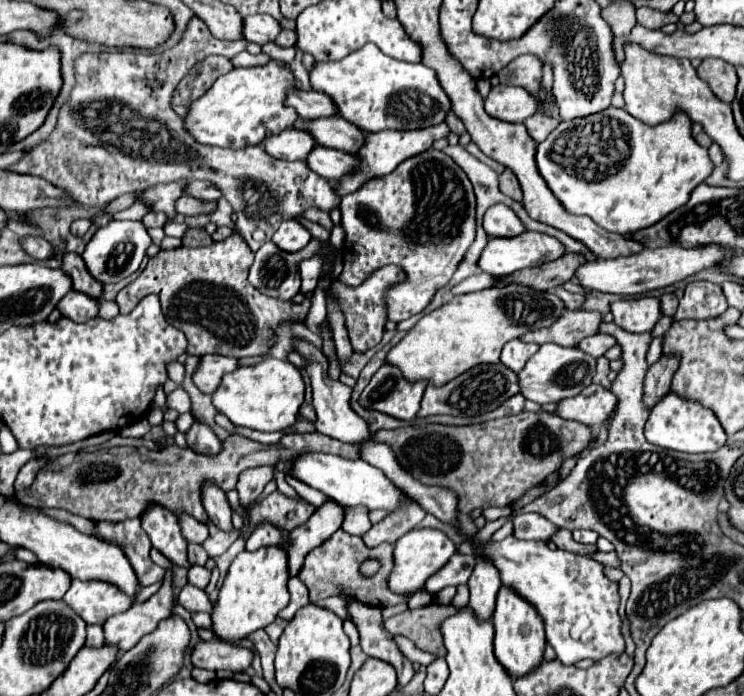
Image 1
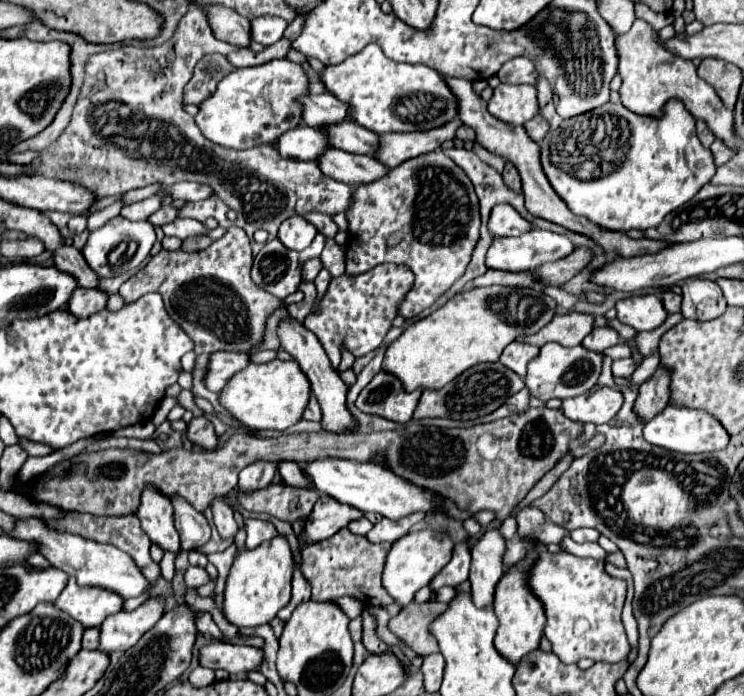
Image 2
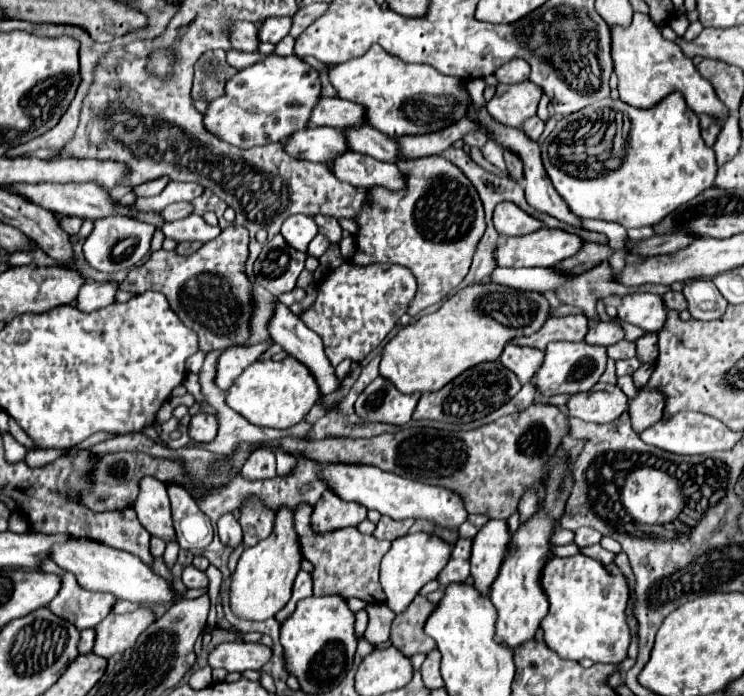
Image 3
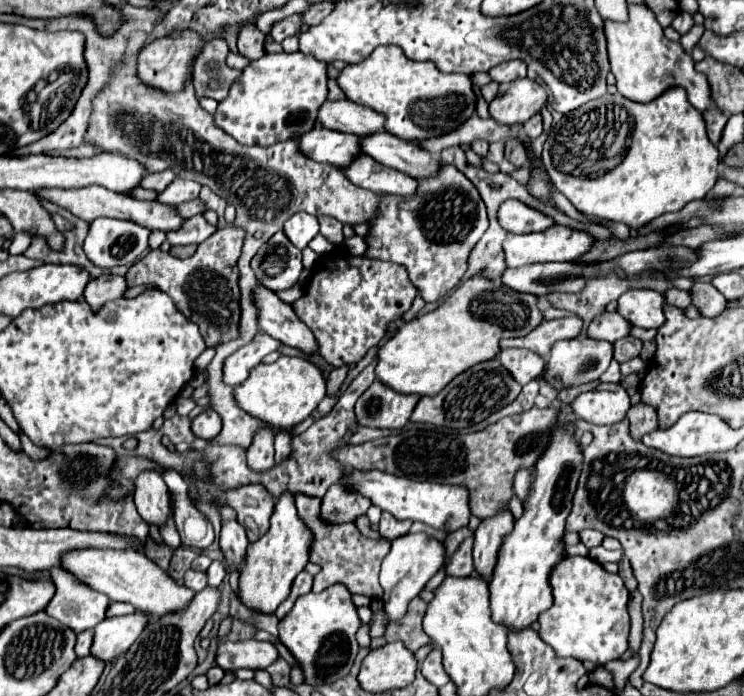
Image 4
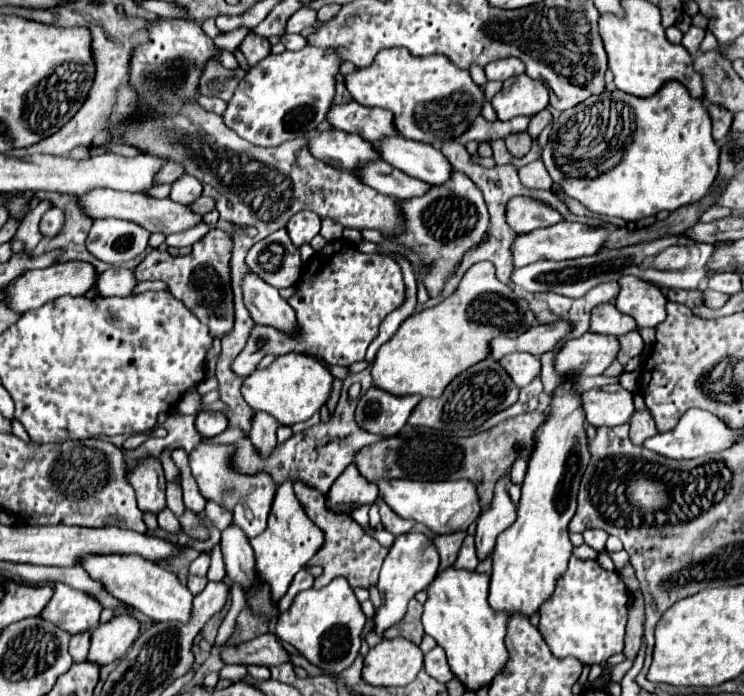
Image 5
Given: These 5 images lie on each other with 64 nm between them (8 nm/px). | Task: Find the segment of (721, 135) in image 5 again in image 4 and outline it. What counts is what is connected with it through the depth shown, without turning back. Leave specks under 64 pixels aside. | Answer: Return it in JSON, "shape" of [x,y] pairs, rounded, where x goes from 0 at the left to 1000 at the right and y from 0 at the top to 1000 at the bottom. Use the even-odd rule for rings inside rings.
{"shape":[[[954,155],[954,158],[944,161],[944,167],[946,167],[946,172],[949,172],[949,193],[952,193],[952,201],[954,201],[957,207],[965,207],[978,170],[976,170],[965,155]]]}

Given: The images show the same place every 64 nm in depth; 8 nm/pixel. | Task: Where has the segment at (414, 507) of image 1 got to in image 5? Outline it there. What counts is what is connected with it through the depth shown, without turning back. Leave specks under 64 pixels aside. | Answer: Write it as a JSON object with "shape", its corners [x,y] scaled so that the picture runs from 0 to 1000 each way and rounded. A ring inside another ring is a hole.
{"shape":[[[505,721],[505,724],[511,727],[511,741],[513,741],[513,756],[516,756],[516,761],[522,761],[522,764],[530,767],[530,770],[538,770],[538,767],[546,767],[546,764],[554,761],[556,750],[535,744],[535,739],[530,739],[522,727],[513,727],[513,721]]]}

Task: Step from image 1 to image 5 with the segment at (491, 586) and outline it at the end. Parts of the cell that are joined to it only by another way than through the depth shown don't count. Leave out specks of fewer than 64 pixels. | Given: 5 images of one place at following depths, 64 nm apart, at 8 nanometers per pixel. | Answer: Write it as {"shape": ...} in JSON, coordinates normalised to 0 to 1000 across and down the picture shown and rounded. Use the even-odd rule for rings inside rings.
{"shape":[[[675,687],[667,698],[661,730],[648,736],[642,744],[642,759],[640,759],[640,799],[645,807],[661,799],[667,773],[672,764],[677,764],[694,744],[694,727],[688,724],[680,698],[685,695],[685,687]]]}

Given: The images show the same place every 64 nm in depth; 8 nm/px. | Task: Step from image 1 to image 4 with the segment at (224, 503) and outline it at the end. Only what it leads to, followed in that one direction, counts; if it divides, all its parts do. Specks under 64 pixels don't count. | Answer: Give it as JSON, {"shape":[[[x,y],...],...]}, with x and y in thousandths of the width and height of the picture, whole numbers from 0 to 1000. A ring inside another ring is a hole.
{"shape":[[[301,747],[296,761],[296,787],[301,793],[304,807],[312,816],[320,816],[328,807],[331,784],[333,784],[331,761],[317,747]]]}

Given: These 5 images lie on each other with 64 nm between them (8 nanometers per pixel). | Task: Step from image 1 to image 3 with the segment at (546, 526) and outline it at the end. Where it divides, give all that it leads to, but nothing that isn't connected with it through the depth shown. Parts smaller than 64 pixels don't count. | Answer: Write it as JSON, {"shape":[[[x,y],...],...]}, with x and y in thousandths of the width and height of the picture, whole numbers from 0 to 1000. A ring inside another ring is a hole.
{"shape":[[[712,701],[702,718],[699,718],[699,727],[696,727],[696,739],[699,739],[699,750],[704,753],[707,747],[712,747],[718,739],[723,736],[723,716],[718,710],[718,701]],[[745,756],[745,764],[739,770],[739,782],[755,784],[755,782],[769,782],[769,776],[772,776],[772,770],[769,770],[766,761],[758,761],[753,756]]]}

